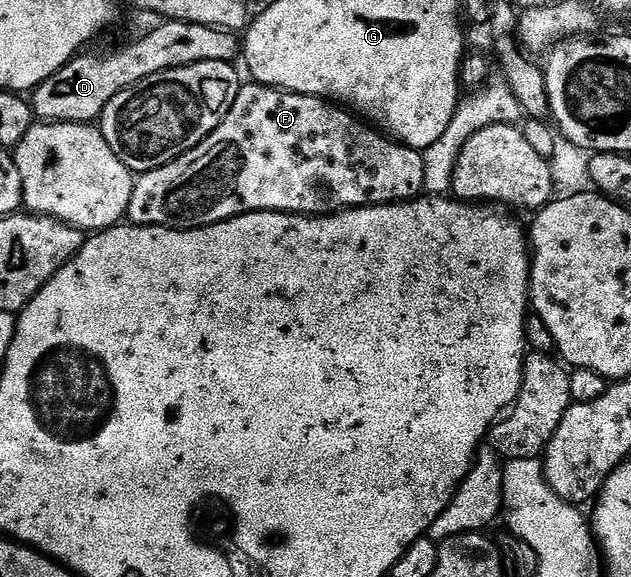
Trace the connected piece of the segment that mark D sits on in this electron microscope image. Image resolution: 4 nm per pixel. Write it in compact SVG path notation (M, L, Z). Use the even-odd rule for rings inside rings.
M170 20L158 21L158 26L150 34L121 46L118 50L109 50L106 54L89 54L82 52L73 58L53 78L48 78L44 84L32 91L31 101L33 113L42 122L84 122L93 124L101 117L101 113L127 88L147 80L147 76L155 76L159 72L167 72L175 68L190 66L196 62L233 62L239 54L239 38L236 33L207 27L203 24L177 22Z

